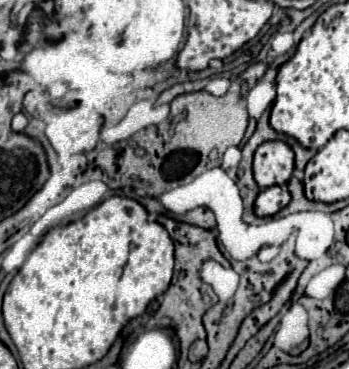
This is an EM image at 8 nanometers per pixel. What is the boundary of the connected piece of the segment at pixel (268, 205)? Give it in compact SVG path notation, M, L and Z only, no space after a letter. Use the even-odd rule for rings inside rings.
M270 186L262 190L254 202L254 214L264 218L264 216L274 216L278 214L286 204L290 202L290 192L282 186Z

